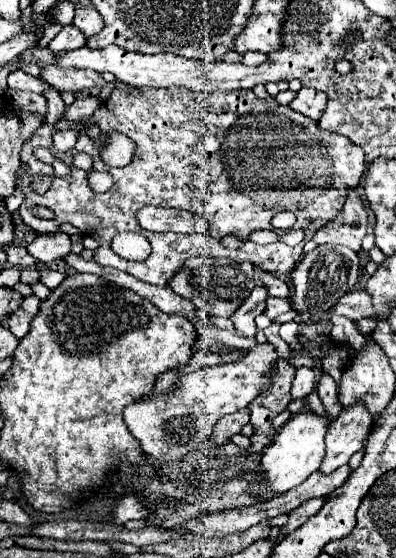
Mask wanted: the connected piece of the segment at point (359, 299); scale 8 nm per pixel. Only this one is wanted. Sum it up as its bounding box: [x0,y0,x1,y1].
[334,291,378,321]

